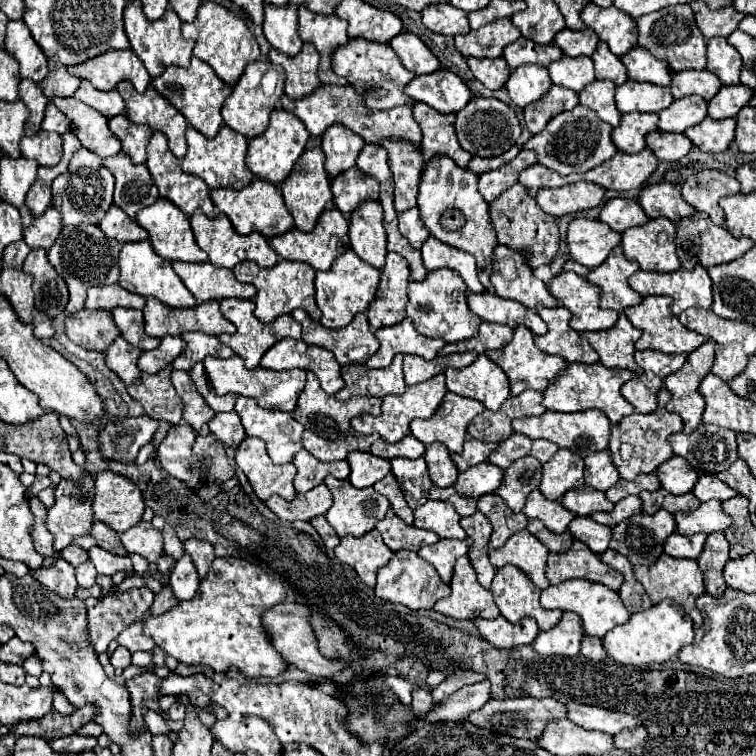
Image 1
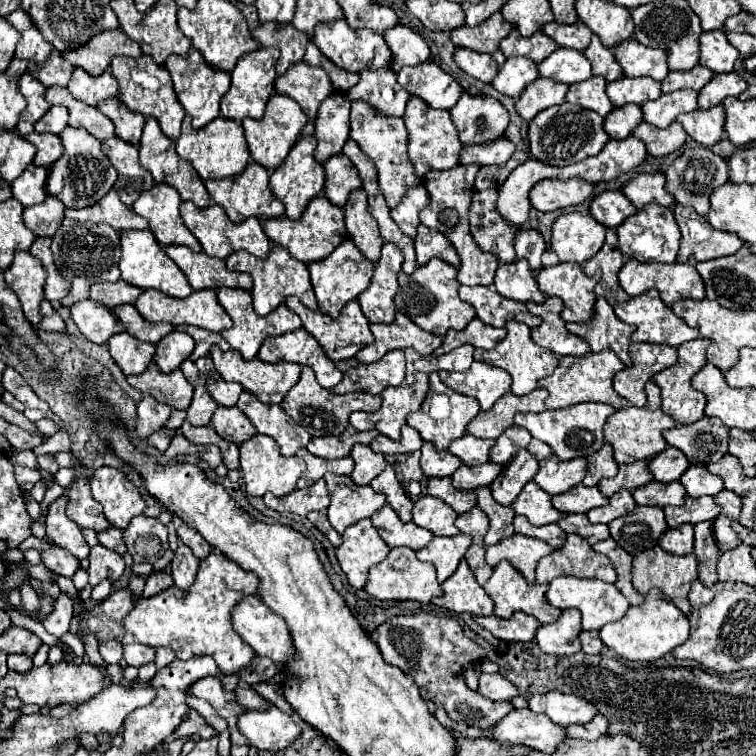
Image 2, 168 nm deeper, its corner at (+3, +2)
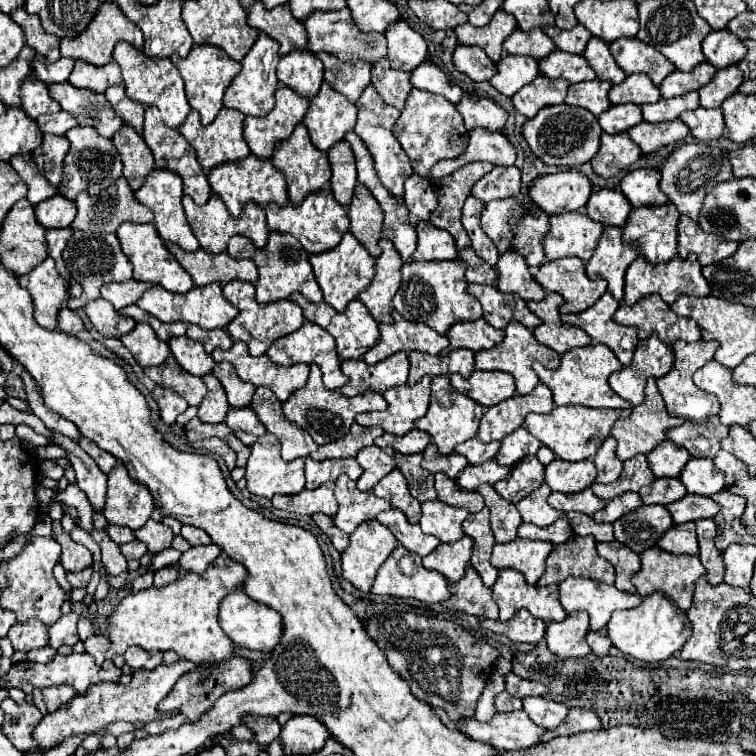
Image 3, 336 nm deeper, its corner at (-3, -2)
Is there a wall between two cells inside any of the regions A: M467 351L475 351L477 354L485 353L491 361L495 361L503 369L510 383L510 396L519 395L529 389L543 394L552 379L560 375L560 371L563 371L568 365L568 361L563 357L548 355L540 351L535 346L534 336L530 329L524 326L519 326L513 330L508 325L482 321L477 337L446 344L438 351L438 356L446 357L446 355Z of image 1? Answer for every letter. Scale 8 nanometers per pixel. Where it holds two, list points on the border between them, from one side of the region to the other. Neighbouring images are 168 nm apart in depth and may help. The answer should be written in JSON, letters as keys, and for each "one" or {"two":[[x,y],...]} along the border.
{"A":{"two":[[514,330],[508,343],[500,348],[489,349],[484,352]]}}

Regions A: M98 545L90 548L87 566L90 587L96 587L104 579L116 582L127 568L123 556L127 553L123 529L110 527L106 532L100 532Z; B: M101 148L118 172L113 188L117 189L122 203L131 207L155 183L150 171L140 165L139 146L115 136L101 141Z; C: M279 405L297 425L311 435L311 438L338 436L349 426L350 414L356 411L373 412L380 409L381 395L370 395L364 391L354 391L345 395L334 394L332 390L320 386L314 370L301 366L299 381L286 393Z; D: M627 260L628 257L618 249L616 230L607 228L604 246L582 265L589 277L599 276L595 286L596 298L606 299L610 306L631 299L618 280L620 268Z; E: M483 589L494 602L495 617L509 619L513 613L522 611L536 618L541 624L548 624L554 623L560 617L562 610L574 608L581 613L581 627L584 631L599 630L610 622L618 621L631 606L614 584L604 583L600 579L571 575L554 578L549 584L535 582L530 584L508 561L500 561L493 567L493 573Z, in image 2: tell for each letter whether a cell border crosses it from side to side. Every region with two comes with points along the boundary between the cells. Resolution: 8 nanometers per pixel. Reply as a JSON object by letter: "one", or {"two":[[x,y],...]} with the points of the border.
{"A":{"two":[[98,542],[110,548],[122,556]]},"B":"one","C":"one","D":"one","E":{"two":[[549,584],[545,592],[545,598],[561,610]]}}

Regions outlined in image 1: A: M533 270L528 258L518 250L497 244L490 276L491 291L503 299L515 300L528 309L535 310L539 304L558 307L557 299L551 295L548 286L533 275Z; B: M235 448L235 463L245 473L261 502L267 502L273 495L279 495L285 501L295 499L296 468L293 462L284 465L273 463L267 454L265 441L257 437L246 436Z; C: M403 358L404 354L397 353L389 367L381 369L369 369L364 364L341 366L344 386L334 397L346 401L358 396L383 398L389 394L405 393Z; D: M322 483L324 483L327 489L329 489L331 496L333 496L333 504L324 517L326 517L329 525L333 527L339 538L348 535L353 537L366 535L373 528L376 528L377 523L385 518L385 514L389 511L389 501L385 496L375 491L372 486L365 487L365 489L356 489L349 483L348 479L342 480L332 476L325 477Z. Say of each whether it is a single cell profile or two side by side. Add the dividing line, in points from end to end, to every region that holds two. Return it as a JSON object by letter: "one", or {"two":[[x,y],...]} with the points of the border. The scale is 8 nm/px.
{"A":"one","B":"one","C":"one","D":"one"}

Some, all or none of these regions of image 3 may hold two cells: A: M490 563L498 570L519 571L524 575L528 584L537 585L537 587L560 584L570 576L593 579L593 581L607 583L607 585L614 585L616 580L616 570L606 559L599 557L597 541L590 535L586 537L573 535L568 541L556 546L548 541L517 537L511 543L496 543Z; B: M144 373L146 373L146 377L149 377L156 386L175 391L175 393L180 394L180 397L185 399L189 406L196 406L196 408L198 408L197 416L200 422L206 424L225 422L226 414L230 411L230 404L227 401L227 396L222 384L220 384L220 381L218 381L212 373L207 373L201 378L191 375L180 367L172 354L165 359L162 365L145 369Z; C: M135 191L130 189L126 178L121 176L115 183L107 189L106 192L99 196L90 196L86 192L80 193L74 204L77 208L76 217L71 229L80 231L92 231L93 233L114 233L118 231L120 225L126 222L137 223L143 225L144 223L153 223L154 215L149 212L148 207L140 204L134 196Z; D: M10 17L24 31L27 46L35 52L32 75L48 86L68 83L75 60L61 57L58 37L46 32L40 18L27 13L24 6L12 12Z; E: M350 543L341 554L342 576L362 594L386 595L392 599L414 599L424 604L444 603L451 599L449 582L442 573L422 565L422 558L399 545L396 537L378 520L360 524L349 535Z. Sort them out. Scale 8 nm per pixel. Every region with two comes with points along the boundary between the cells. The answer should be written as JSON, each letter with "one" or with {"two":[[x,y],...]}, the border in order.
{"A":{"two":[[555,546],[545,559],[545,568],[536,581],[537,584]]},"B":{"two":[[201,378],[206,391],[198,407]]},"C":"one","D":{"two":[[35,54],[41,54],[49,60],[55,60],[60,57]]},"E":{"two":[[398,543],[377,569],[371,591]]}}

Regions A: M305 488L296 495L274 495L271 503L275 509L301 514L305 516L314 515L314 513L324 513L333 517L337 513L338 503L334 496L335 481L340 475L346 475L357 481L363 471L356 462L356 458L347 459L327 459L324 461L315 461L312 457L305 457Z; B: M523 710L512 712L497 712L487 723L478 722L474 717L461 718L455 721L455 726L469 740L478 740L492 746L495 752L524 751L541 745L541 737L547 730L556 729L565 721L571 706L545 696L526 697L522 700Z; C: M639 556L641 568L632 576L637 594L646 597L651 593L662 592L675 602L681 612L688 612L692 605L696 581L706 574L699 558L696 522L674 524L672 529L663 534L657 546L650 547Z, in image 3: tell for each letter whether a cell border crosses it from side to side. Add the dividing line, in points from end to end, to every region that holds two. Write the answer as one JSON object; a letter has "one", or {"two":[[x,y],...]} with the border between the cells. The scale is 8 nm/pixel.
{"A":{"two":[[334,482],[327,480],[311,490],[304,488]]},"B":{"two":[[522,710],[540,727],[547,729]]},"C":{"two":[[656,546],[660,546],[674,554],[696,554],[698,556]]}}

